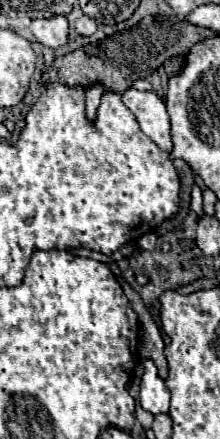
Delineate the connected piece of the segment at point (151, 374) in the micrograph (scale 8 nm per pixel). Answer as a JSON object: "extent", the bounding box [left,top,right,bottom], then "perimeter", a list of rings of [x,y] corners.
{"extent":[140,358,170,414],"perimeter":[[[144,358],[142,362],[144,374],[140,384],[140,404],[144,410],[152,414],[166,414],[170,408],[170,390],[164,384],[164,380],[158,376],[156,366],[150,358]]]}

